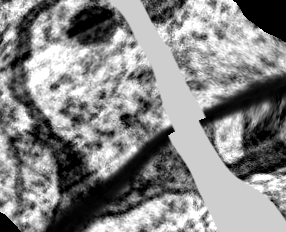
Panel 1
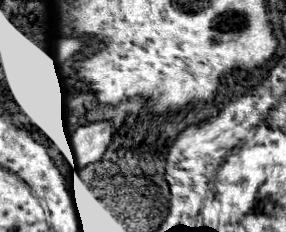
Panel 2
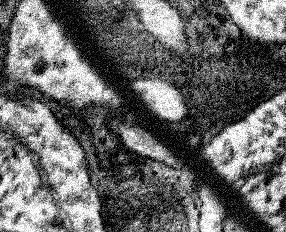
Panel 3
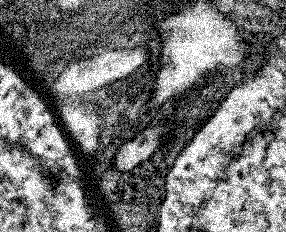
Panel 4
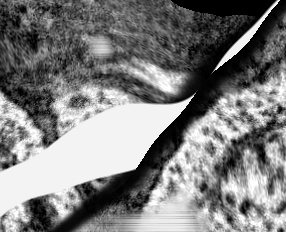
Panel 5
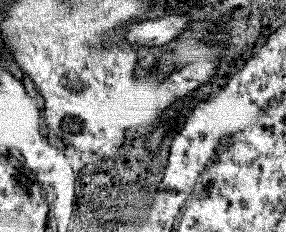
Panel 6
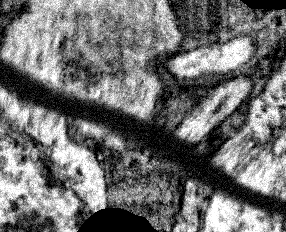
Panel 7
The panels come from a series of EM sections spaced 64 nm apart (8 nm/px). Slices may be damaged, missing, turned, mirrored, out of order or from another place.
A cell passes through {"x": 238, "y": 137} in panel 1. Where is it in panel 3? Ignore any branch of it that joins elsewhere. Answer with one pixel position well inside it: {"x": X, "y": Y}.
{"x": 156, "y": 100}

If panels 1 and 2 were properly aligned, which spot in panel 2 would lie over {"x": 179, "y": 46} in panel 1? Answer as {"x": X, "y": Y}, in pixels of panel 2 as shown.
{"x": 140, "y": 17}

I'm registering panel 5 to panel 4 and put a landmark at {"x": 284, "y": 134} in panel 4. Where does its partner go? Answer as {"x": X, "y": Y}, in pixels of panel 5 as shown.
{"x": 276, "y": 157}

